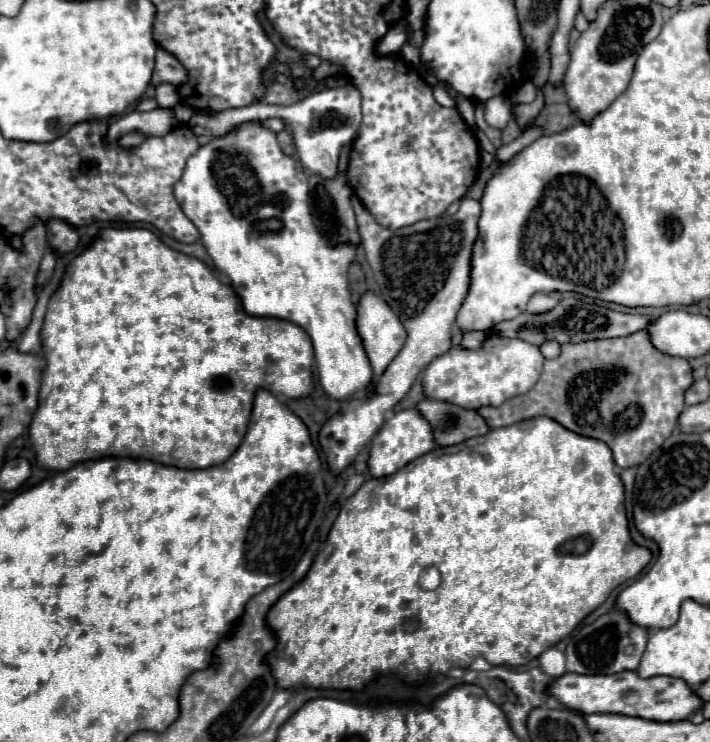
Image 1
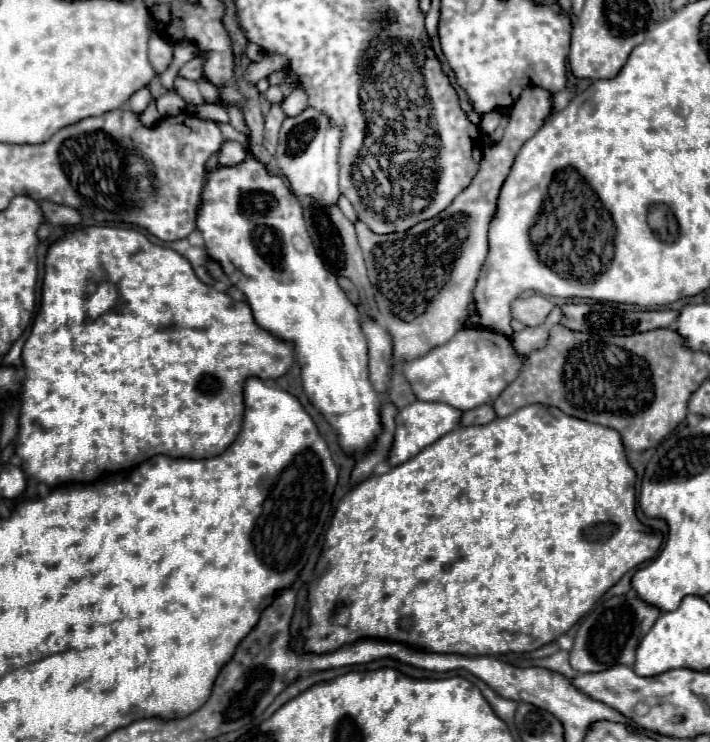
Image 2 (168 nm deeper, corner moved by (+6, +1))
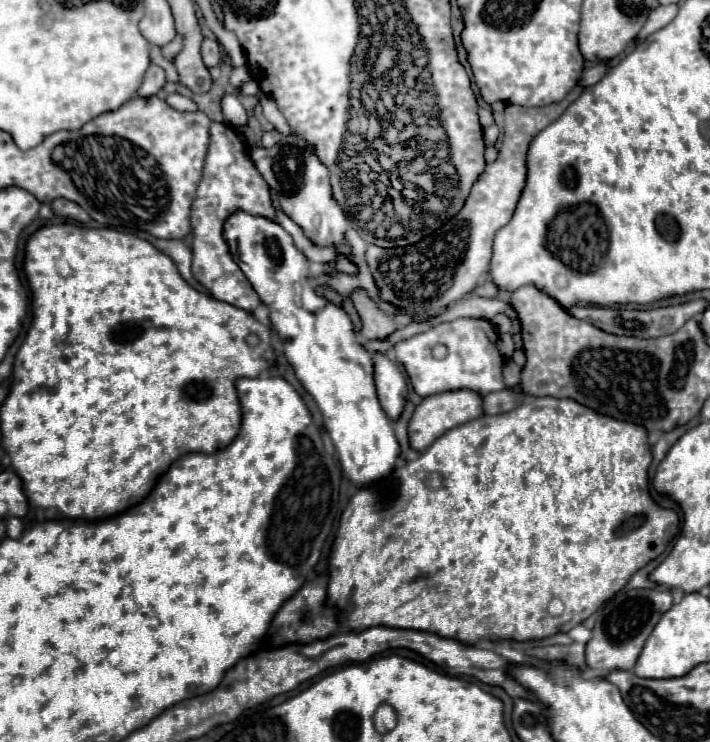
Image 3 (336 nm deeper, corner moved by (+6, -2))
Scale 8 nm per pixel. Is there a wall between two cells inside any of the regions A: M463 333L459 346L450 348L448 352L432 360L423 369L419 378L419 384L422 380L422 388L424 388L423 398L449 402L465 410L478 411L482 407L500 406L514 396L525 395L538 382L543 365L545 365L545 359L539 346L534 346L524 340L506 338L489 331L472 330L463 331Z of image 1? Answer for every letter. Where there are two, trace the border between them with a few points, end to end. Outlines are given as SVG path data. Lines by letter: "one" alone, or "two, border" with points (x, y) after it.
A: two, border (491, 333), (476, 349), (469, 349), (460, 345)

